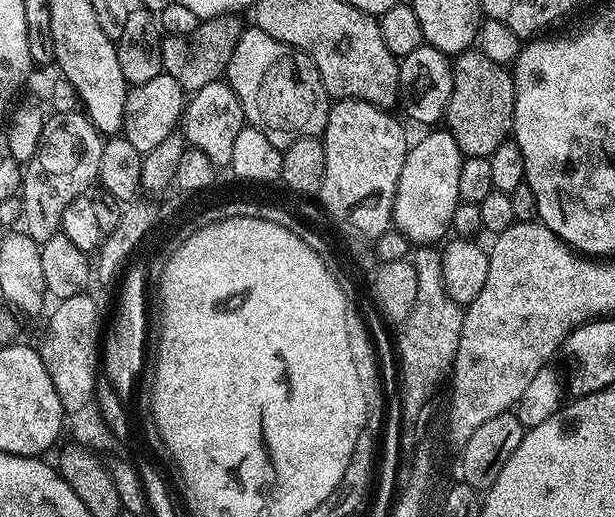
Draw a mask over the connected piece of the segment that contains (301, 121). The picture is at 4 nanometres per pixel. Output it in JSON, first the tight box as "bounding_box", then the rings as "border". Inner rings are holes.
{"bounding_box":[226,27,330,148],"border":[[[245,27],[238,46],[234,46],[234,54],[230,54],[226,82],[242,102],[245,121],[262,130],[276,148],[289,148],[302,138],[323,137],[330,97],[307,52],[270,38],[260,28]]]}

